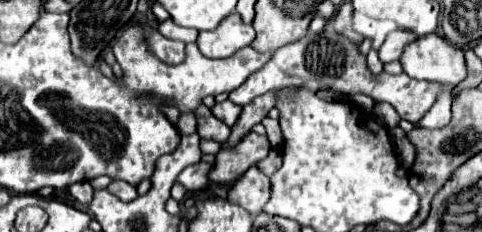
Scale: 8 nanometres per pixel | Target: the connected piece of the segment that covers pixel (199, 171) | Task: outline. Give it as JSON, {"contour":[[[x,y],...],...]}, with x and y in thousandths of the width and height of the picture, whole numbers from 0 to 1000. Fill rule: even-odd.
{"contour":[[[413,694],[413,703],[405,703],[405,711],[392,711],[392,720],[384,720],[384,728],[371,746],[367,789],[376,789],[388,823],[417,823],[417,815],[434,789],[434,772],[429,772],[434,720],[442,720],[442,711],[421,703],[421,694]]]}

